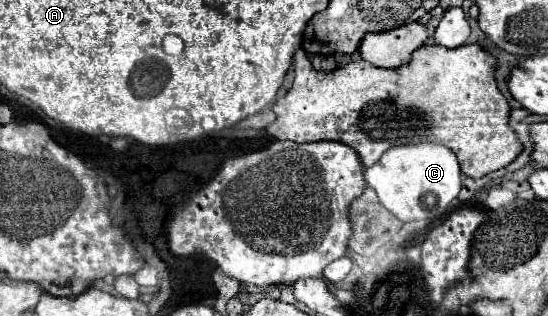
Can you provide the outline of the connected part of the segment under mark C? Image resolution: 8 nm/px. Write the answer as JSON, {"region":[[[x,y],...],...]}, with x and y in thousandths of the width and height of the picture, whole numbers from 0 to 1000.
{"region":[[[803,456],[719,462],[704,475],[686,519],[668,532],[668,576],[686,601],[693,639],[734,703],[799,690],[821,658],[843,595],[836,506],[825,475]]]}

